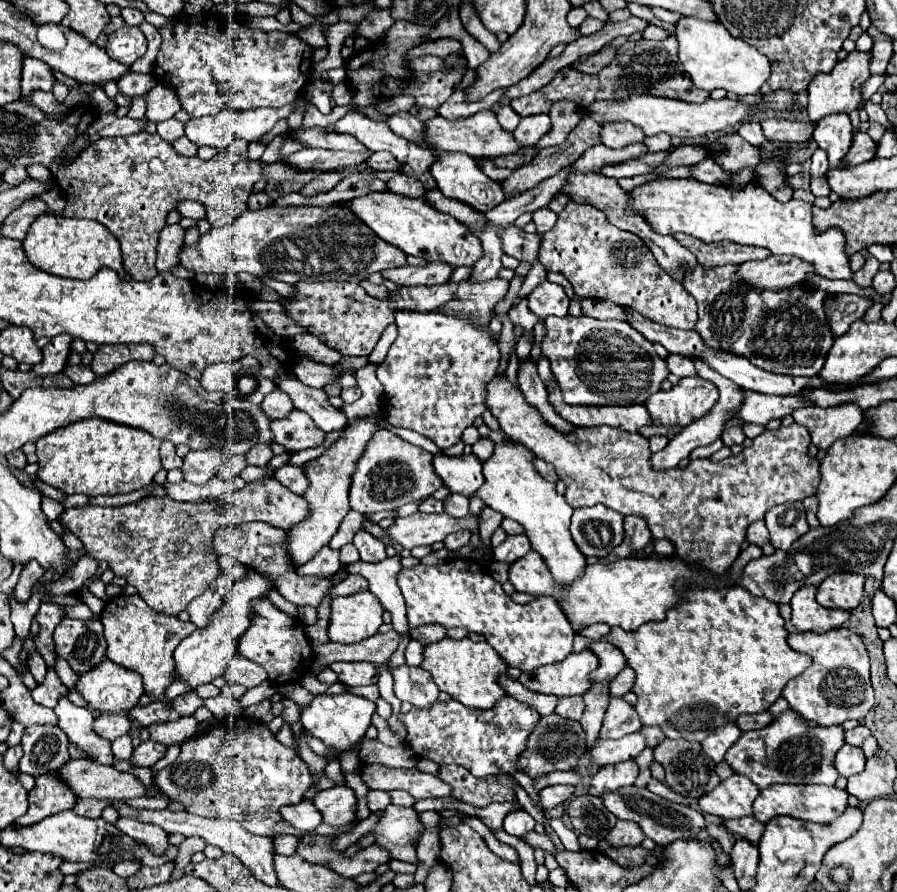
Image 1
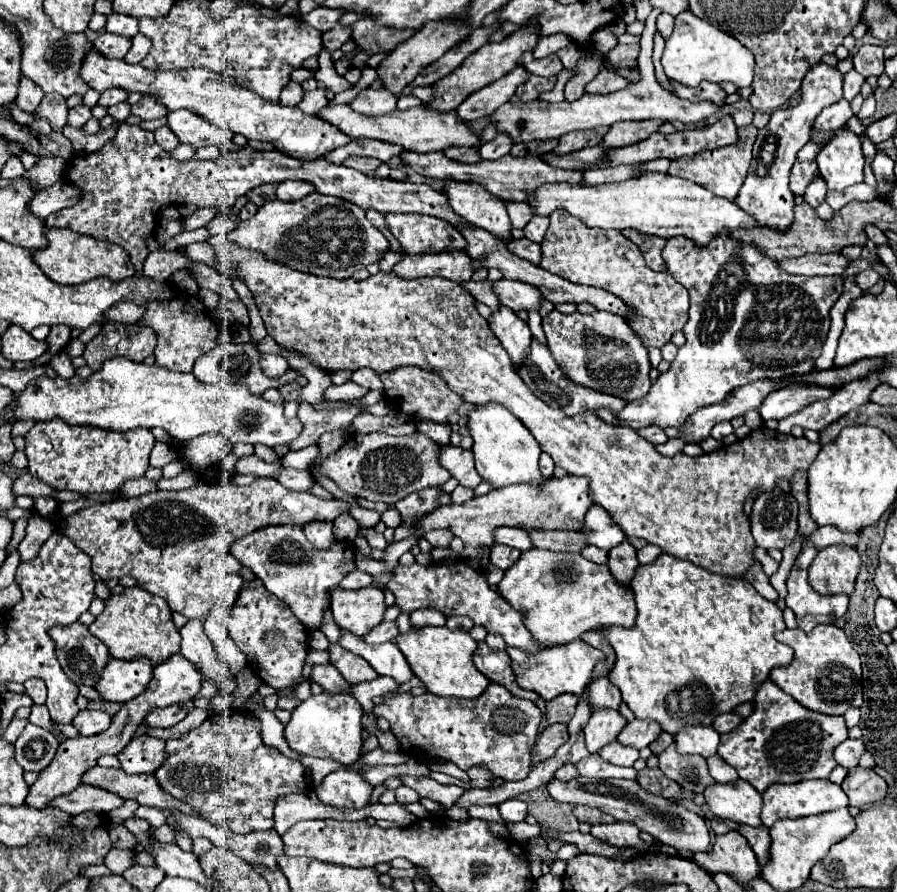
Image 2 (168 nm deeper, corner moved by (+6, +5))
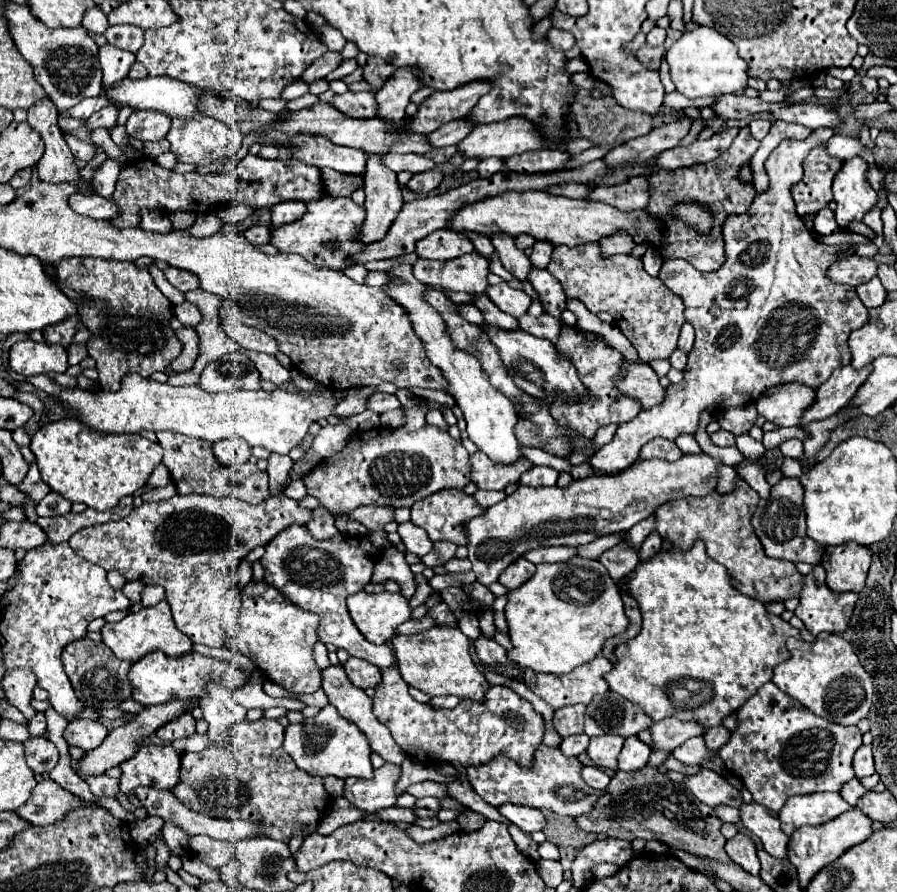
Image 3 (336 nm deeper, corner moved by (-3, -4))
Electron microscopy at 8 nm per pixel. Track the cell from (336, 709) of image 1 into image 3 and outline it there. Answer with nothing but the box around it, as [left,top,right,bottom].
[284,705,372,779]

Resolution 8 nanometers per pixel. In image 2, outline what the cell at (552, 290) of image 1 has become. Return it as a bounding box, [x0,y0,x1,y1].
[493,280,543,312]

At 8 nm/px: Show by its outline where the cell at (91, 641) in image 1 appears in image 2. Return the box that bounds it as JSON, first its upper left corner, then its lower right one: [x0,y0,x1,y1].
[49,622,111,688]

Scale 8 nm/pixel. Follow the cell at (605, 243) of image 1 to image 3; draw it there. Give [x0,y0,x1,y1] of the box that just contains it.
[548,243,686,361]

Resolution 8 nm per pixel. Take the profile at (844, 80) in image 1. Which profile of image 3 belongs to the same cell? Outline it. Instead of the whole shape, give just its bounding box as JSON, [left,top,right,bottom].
[590,127,868,473]

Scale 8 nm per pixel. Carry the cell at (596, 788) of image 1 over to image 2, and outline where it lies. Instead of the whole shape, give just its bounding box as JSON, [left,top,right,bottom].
[599,742,639,766]

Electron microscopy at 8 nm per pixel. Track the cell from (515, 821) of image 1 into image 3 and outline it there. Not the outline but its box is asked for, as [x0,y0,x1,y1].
[498,803,546,835]

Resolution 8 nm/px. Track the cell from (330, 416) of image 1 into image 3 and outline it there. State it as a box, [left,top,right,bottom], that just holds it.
[240,349,290,385]

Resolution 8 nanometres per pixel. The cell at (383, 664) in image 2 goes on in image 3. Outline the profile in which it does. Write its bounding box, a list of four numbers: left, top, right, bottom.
[260,527,396,669]

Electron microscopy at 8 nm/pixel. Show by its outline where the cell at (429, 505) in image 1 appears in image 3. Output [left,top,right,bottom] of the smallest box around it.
[412,491,484,545]

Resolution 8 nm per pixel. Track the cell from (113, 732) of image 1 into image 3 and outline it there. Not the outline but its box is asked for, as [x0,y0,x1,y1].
[64,719,108,751]

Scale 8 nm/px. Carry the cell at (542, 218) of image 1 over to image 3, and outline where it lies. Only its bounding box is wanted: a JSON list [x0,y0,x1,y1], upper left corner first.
[530,241,552,267]

